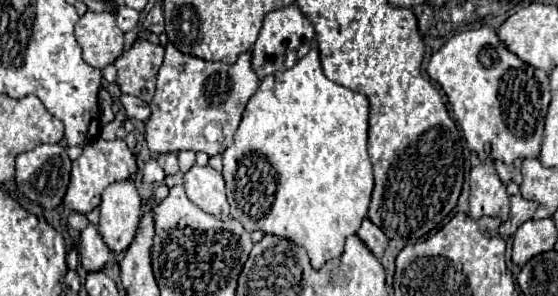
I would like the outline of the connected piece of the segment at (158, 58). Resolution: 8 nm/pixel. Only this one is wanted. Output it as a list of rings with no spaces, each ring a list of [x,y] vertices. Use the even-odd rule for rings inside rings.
[[[138,37],[134,45],[116,59],[114,67],[118,69],[116,83],[128,95],[142,99],[144,103],[152,101],[156,87],[156,73],[164,59],[164,45],[150,43],[144,37]]]

